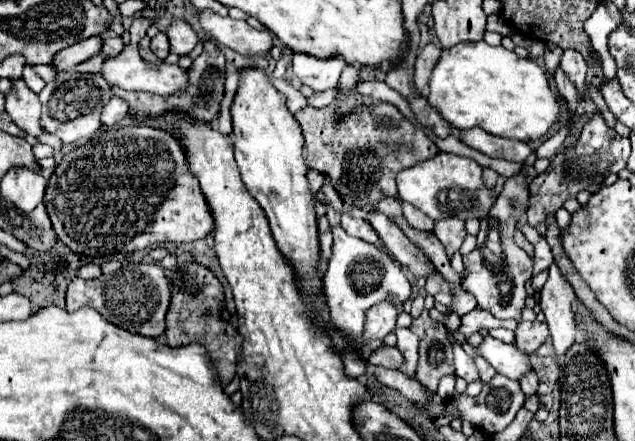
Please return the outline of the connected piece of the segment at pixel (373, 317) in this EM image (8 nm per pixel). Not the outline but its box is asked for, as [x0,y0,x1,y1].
[363,302,397,340]

